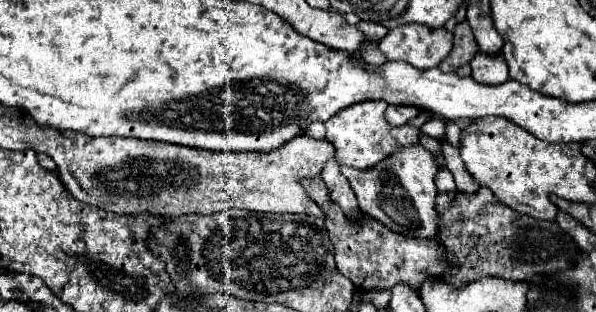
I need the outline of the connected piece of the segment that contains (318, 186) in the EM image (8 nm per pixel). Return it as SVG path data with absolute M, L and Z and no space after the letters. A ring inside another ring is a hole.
M312 177L312 179L302 179L302 185L308 193L308 197L322 209L324 213L324 223L328 237L334 245L334 261L336 267L342 275L346 275L358 291L382 291L390 289L398 283L408 283L414 289L420 289L420 285L432 277L440 275L446 269L444 263L444 251L442 247L436 247L434 241L428 239L418 239L418 237L406 237L406 235L396 235L370 215L362 215L358 219L350 219L344 215L340 205L330 199L328 187L322 181L322 177Z

